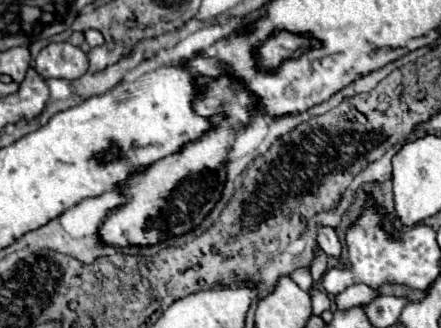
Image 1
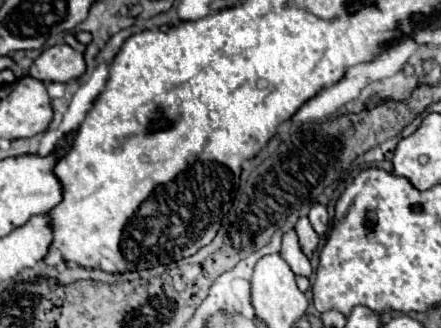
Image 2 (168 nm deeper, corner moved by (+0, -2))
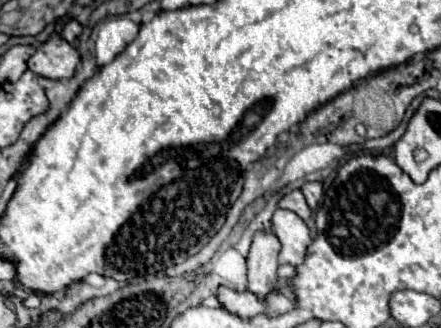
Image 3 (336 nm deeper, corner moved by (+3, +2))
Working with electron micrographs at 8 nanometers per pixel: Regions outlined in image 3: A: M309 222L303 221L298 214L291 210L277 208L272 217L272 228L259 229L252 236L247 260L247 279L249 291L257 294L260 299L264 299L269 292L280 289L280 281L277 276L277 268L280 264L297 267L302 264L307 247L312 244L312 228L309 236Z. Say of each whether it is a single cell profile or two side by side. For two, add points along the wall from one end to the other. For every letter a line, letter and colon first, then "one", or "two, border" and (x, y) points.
A: two, border (270, 228), (278, 237), (279, 250), (277, 262), (279, 264)

